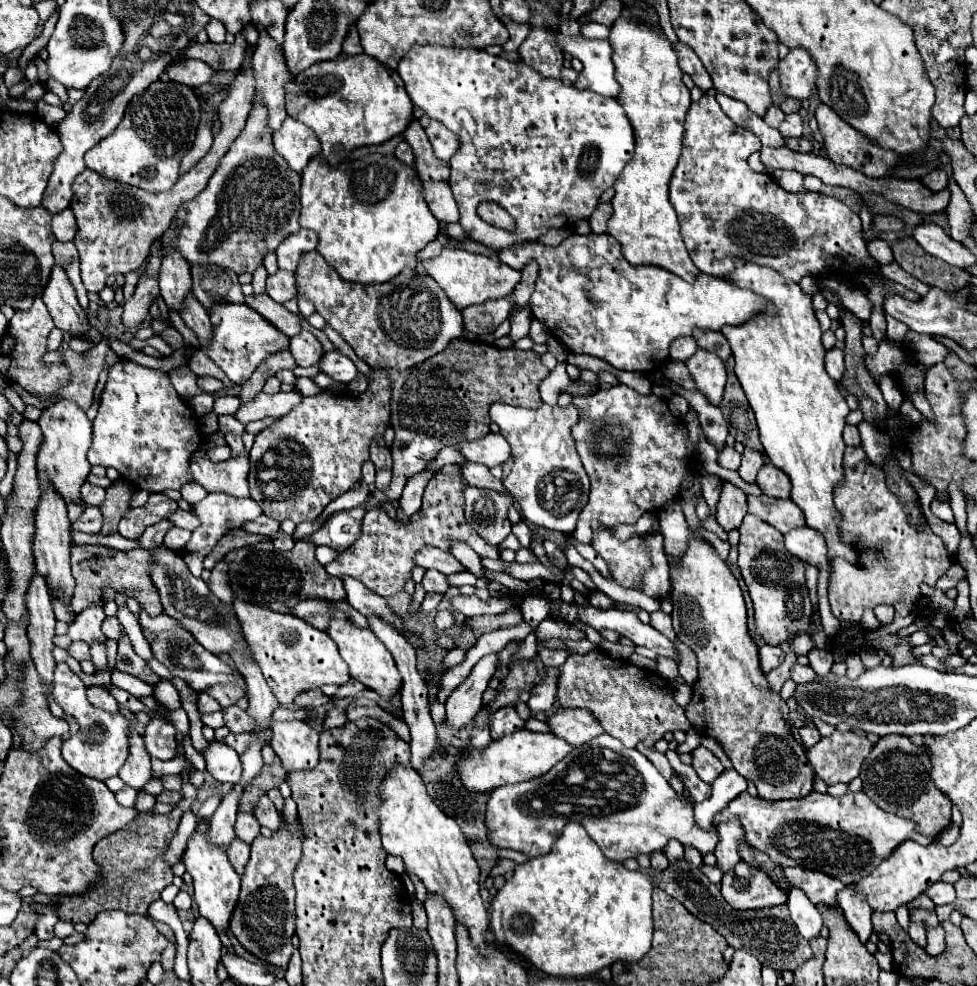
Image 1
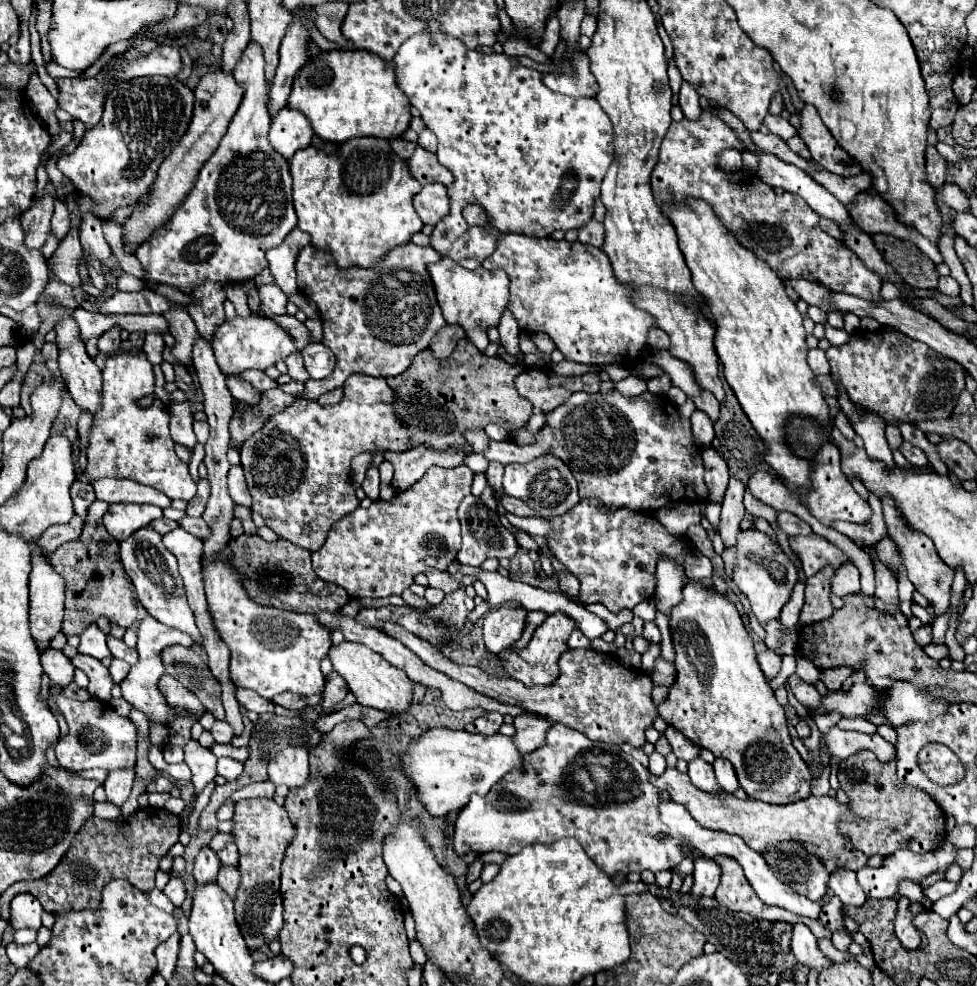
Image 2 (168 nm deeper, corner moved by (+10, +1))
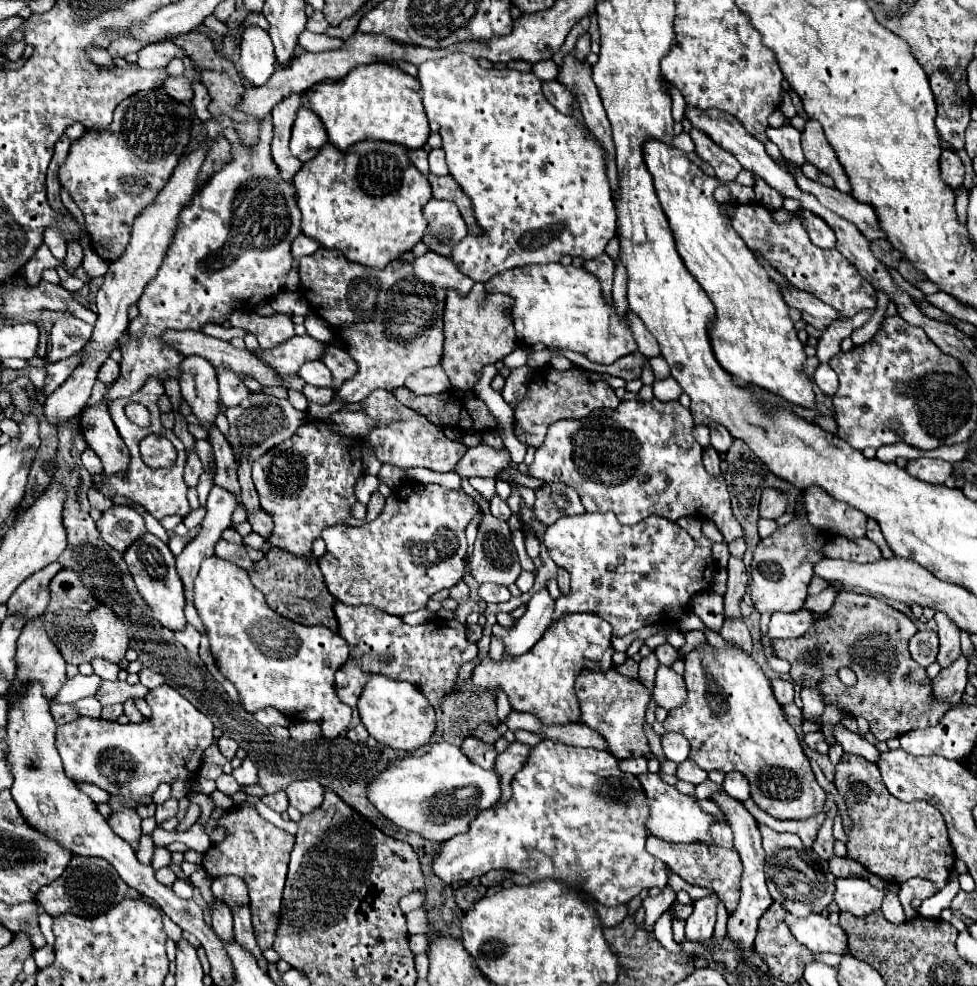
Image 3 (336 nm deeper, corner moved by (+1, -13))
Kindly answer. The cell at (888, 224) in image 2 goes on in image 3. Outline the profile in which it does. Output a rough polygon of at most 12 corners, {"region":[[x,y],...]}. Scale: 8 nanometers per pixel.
{"region":[[793,174],[799,188],[837,216],[853,222],[867,240],[881,240],[885,232],[869,204]]}

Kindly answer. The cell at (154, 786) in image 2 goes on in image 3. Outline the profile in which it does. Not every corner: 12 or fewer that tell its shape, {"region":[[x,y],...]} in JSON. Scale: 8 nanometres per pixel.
{"region":[[175,798],[157,806],[155,820],[163,820],[177,814]]}

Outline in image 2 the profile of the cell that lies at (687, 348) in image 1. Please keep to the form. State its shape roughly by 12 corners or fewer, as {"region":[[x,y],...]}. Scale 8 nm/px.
{"region":[[658,326],[650,328],[648,346],[668,350],[668,334]]}

